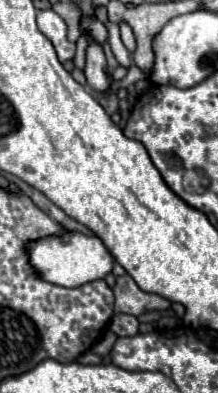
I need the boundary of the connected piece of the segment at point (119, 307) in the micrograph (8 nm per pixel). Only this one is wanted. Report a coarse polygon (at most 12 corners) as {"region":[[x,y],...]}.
{"region":[[129,274],[115,284],[115,312],[139,316],[169,308],[169,300],[143,292]]}

